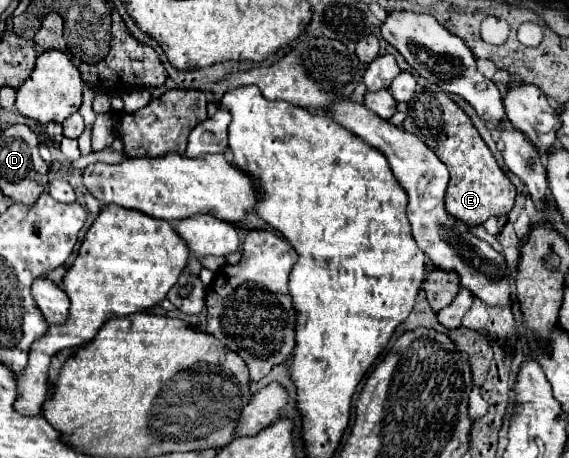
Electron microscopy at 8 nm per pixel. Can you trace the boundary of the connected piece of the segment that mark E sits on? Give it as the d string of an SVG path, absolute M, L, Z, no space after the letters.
M418 91L410 103L402 127L408 133L418 135L448 167L450 185L446 191L446 209L452 217L466 223L468 227L474 227L482 225L490 215L500 217L512 211L516 197L514 185L498 167L492 151L474 129L470 117L450 97L438 97L430 91Z

